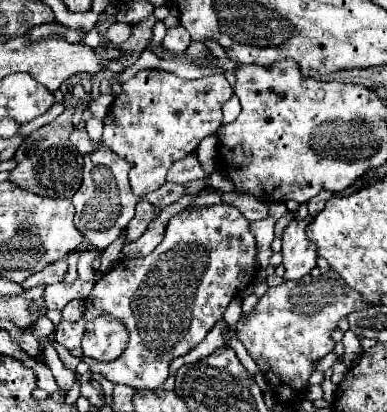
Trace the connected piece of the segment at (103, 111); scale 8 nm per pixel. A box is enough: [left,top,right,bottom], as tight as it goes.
[89,93,114,119]

